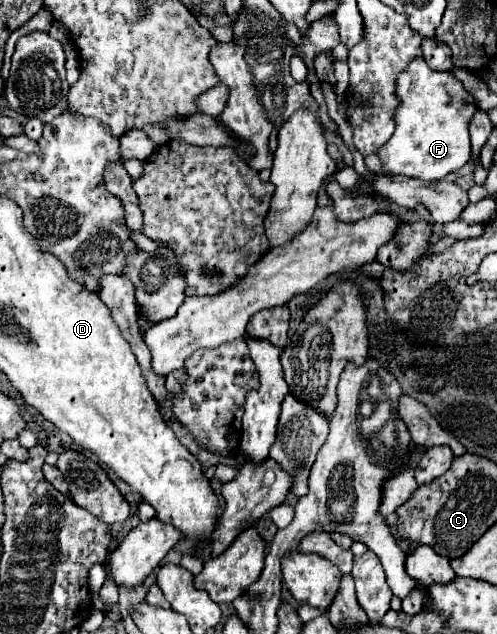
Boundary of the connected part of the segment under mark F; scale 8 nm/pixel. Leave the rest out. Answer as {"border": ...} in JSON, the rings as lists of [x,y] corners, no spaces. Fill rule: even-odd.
{"border":[[[416,59],[398,77],[396,95],[400,97],[396,131],[378,151],[388,173],[418,177],[430,183],[444,179],[470,161],[468,125],[478,105],[458,79],[450,73],[436,73],[428,69],[424,59]]]}

